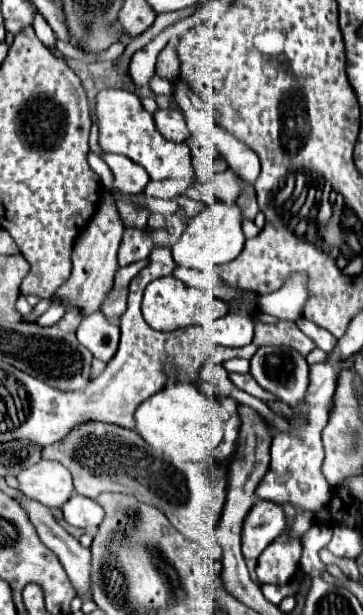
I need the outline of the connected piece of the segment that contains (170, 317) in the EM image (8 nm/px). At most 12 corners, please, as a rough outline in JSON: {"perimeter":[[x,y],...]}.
{"perimeter":[[160,277],[142,315],[158,331],[212,323],[226,301]]}

